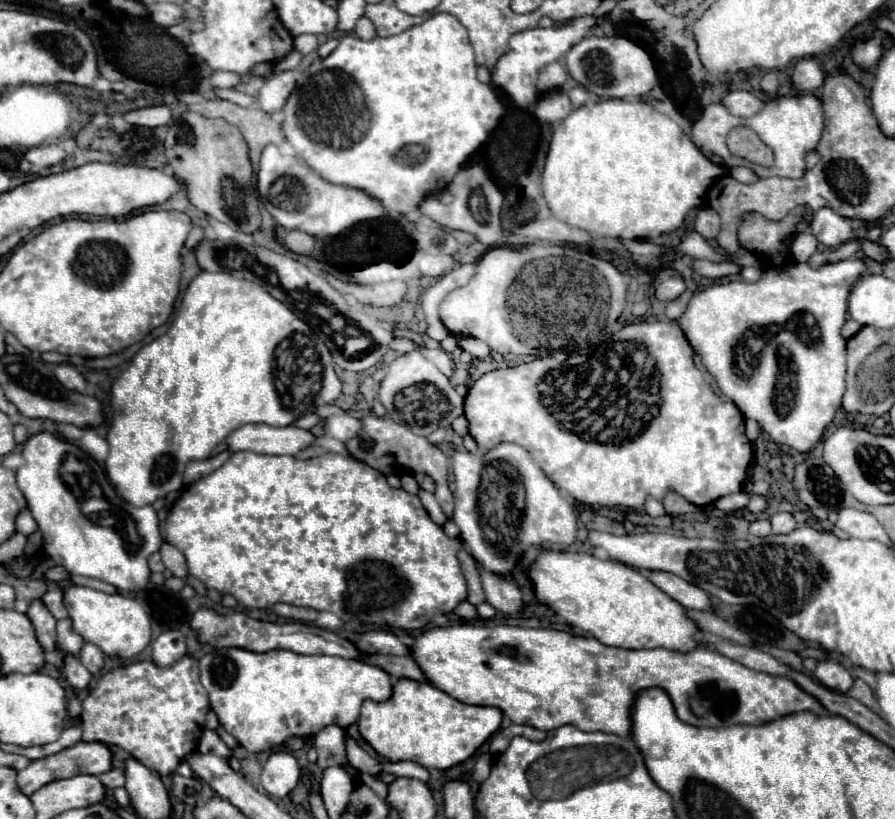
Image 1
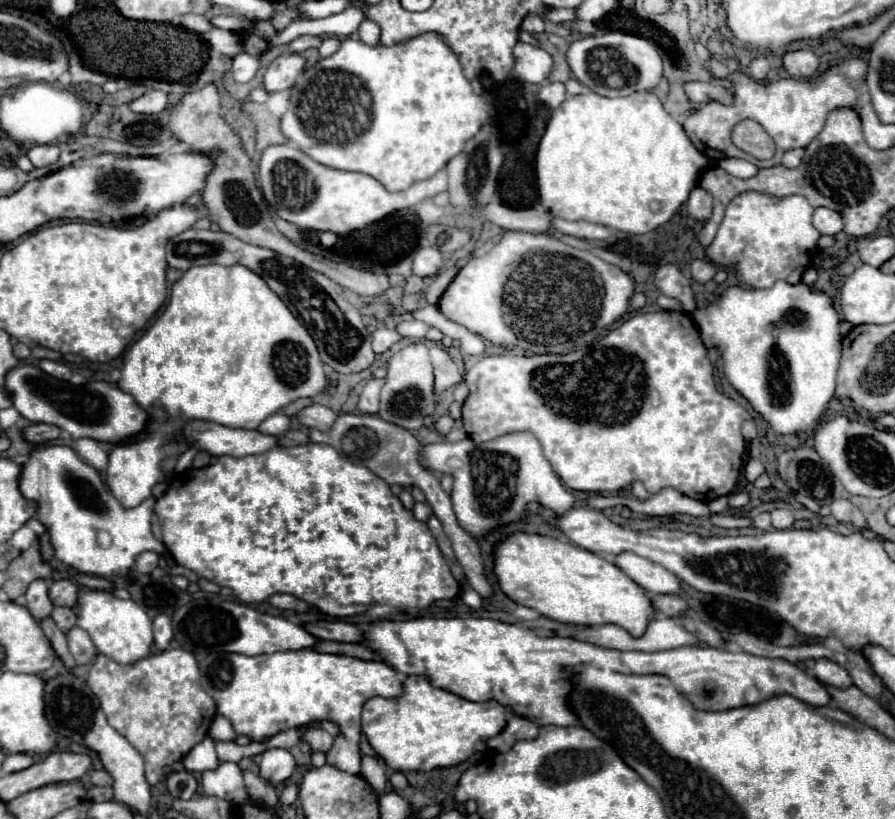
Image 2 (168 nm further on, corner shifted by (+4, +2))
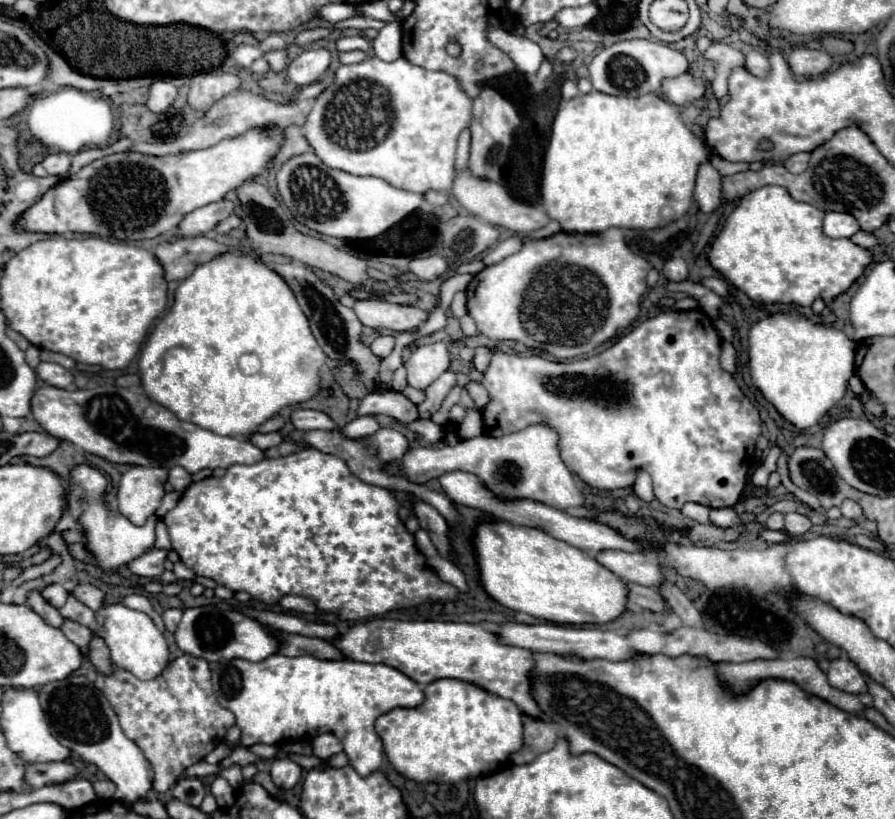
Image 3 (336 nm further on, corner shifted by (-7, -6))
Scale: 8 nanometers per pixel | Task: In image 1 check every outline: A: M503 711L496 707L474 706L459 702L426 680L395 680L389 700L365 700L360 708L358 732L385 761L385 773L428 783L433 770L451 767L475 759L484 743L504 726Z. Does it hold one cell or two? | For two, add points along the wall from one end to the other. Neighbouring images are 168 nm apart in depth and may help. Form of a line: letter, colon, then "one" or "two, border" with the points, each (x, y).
A: two, border (386, 761), (410, 760), (419, 763), (430, 772)

